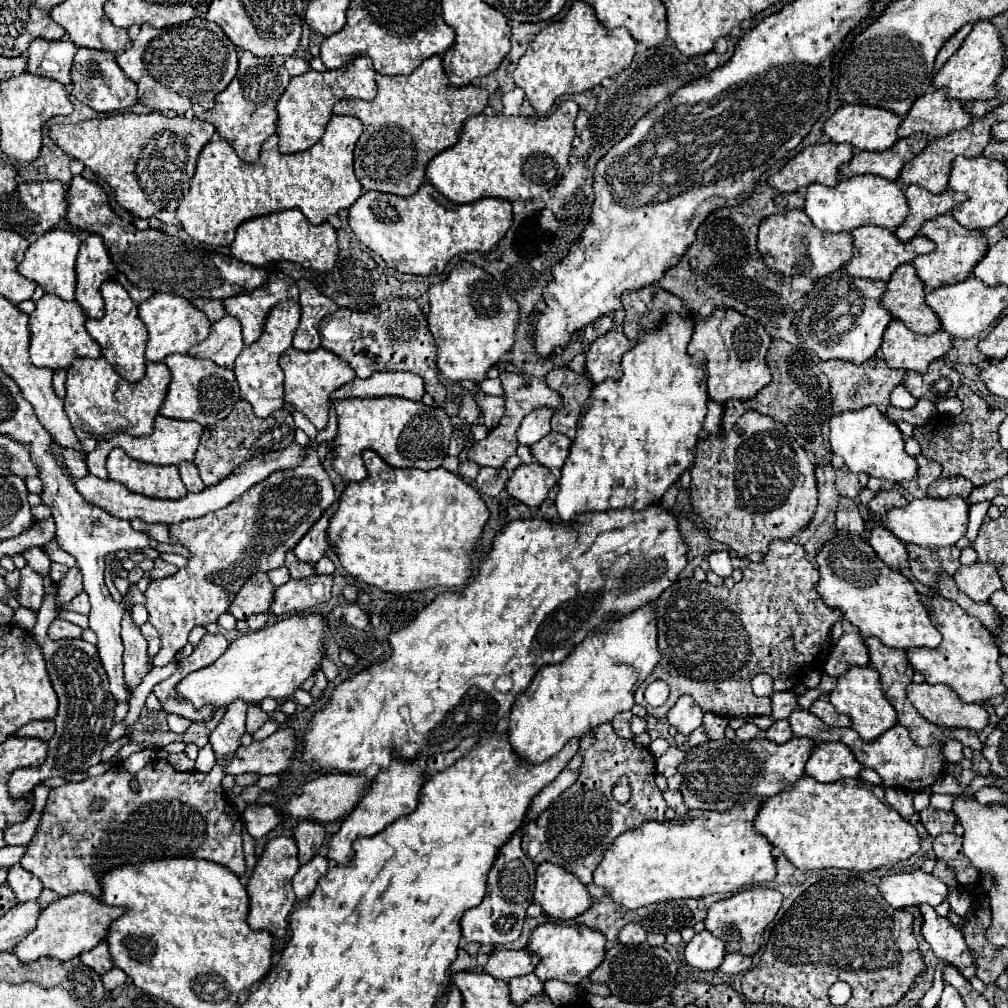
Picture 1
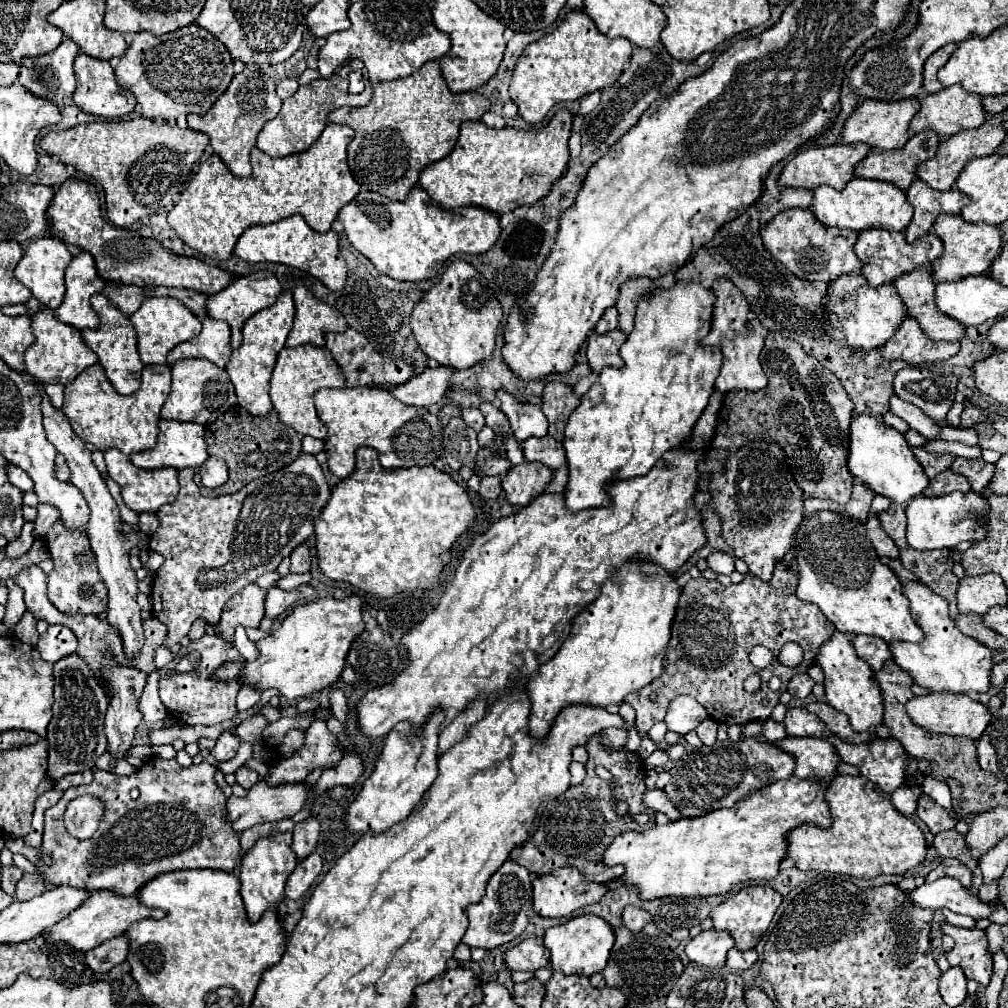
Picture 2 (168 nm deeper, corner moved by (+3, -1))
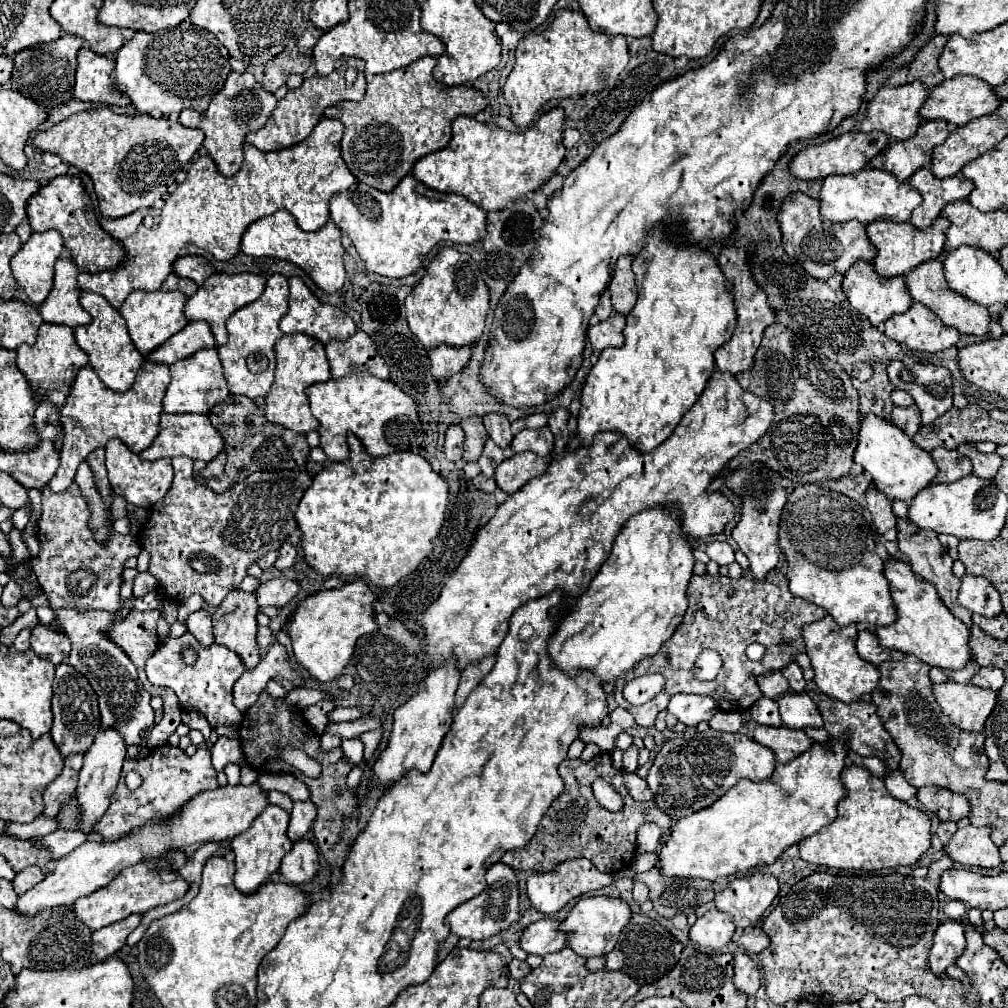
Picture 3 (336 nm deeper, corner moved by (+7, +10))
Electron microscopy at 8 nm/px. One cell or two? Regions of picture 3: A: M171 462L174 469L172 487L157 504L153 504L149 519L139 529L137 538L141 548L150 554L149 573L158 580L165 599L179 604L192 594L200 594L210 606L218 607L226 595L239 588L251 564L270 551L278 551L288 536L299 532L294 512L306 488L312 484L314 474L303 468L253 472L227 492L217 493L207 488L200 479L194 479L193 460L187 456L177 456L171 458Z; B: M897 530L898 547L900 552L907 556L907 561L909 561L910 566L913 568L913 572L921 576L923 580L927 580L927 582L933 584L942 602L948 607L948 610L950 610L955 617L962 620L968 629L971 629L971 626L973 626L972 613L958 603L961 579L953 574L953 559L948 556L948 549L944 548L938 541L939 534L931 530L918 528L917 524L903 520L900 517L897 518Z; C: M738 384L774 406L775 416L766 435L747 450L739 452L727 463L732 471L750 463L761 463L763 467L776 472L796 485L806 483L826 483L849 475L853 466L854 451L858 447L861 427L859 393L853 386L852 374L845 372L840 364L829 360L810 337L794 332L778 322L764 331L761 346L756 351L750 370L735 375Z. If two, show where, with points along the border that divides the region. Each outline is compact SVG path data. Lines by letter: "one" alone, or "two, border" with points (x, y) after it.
A: one
B: one
C: one

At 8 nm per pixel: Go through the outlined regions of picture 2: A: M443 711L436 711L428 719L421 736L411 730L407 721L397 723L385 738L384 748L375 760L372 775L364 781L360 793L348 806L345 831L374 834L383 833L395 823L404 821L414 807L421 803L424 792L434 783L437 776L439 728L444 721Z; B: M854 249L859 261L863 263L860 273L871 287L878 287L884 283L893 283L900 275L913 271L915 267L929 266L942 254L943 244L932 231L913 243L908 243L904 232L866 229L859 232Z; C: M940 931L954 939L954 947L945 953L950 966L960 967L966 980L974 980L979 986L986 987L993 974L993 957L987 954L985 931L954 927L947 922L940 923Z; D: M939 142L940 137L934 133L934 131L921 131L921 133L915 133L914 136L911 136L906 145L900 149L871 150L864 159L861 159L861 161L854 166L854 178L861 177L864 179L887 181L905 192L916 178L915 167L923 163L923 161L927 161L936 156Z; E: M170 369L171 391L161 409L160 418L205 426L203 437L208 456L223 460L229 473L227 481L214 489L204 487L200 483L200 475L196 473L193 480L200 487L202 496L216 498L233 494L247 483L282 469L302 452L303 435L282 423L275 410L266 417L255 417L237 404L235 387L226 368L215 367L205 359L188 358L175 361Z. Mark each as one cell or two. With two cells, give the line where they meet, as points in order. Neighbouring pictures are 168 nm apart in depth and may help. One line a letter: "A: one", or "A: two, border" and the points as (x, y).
A: one
B: one
C: one
D: one
E: two, border (237, 405), (231, 406), (205, 426)

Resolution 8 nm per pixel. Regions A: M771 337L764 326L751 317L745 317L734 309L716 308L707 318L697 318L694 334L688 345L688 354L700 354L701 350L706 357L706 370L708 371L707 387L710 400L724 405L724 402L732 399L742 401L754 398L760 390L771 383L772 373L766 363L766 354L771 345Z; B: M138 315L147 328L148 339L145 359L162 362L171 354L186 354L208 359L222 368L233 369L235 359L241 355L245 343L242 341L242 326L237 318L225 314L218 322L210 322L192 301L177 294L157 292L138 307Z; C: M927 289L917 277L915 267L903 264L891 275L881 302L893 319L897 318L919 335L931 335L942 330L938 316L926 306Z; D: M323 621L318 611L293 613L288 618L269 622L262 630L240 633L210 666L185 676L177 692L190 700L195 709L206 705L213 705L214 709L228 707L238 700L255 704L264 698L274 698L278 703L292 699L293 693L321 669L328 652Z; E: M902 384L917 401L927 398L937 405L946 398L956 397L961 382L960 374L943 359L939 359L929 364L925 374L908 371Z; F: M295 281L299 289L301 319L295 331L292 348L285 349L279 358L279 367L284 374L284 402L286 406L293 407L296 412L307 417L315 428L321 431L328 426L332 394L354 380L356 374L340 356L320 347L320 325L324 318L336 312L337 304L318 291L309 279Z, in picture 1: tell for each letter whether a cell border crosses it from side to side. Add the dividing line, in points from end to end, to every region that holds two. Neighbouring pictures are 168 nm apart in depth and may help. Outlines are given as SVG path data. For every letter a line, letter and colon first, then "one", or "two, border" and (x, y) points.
A: one
B: two, border (211, 322), (204, 339), (193, 345), (188, 352)
C: one
D: one
E: one
F: two, border (292, 347), (304, 351), (320, 347)

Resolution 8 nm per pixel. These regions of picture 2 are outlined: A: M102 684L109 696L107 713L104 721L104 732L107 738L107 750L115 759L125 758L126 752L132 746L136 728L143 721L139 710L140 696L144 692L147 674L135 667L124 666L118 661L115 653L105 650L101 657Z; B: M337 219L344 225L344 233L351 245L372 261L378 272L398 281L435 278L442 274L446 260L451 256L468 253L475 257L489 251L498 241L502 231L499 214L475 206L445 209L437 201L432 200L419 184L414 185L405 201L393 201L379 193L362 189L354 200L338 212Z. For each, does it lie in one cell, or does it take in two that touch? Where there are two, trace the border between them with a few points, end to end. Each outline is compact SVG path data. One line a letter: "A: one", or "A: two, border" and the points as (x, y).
A: one
B: one

